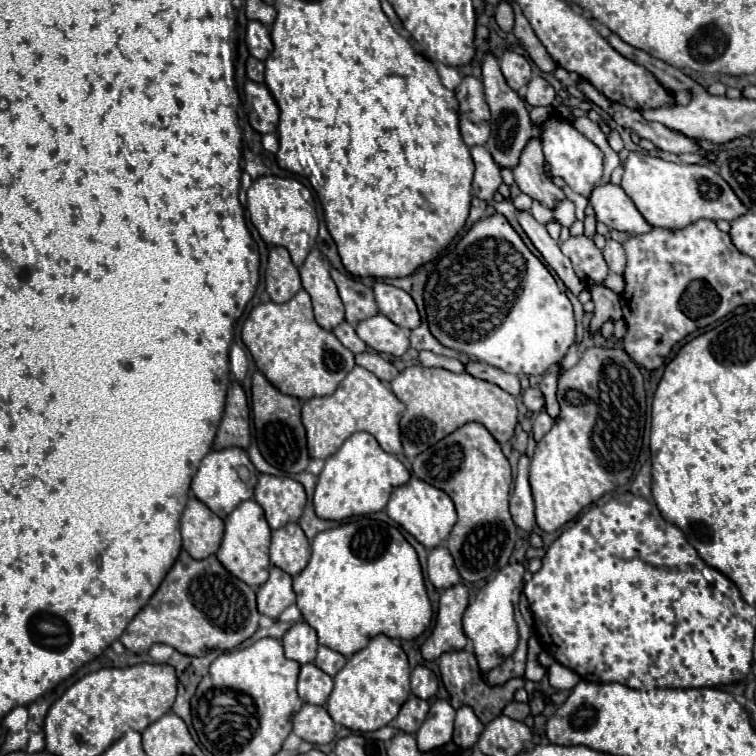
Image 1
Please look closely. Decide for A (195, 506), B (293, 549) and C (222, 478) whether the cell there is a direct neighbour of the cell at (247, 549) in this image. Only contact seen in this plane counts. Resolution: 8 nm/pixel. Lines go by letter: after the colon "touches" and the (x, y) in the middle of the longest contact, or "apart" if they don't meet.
A: touches (222, 537)
B: touches (269, 548)
C: touches (237, 505)

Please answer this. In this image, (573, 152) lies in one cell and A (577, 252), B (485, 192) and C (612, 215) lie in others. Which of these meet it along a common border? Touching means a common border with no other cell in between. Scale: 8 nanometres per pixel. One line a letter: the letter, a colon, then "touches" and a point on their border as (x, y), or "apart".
A: apart
B: apart
C: touches (593, 188)

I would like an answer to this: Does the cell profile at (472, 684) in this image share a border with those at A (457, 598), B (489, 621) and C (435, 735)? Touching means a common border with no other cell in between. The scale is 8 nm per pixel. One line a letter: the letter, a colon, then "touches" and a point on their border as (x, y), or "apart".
A: touches (449, 651)
B: touches (483, 678)
C: touches (450, 703)

